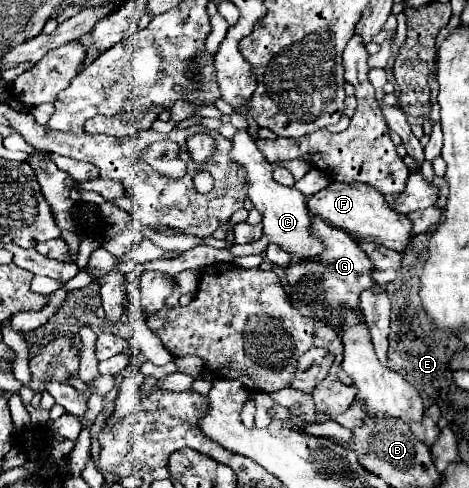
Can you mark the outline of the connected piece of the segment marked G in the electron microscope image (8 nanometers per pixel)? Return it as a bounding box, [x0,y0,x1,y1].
[286,216,374,326]

